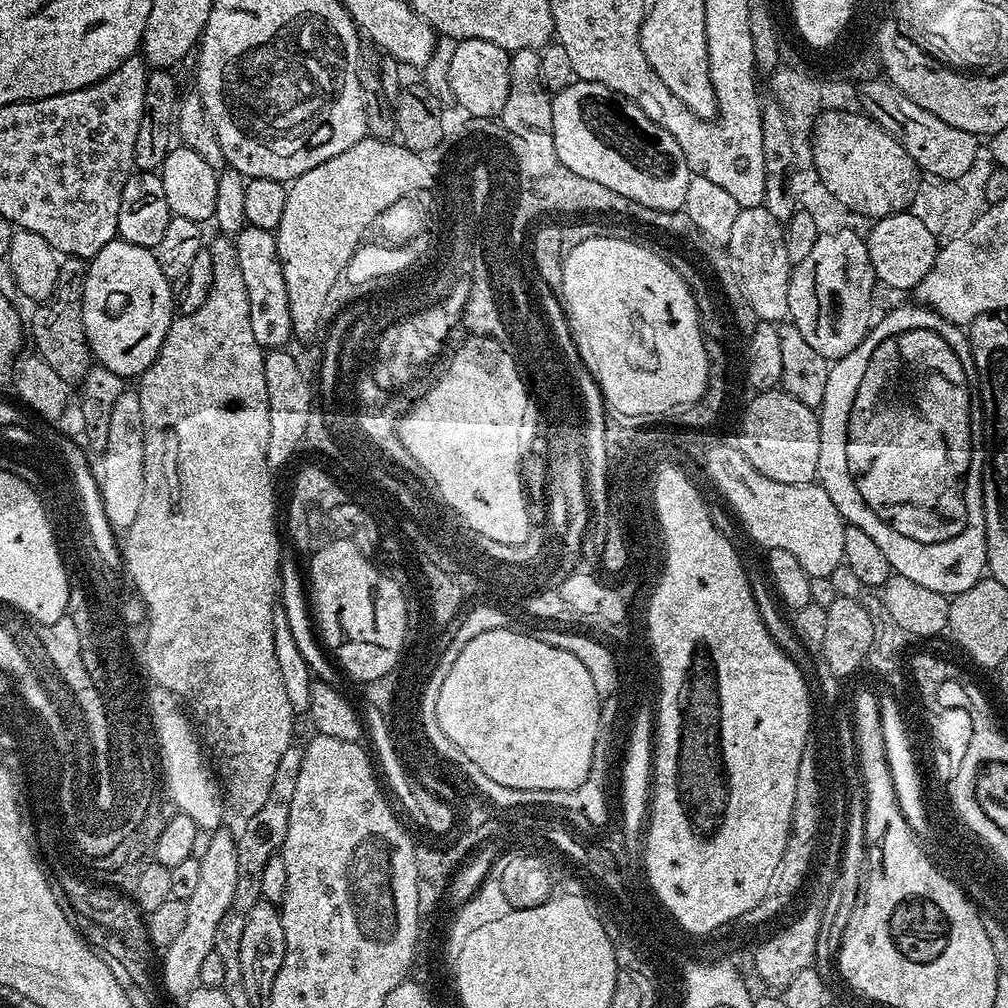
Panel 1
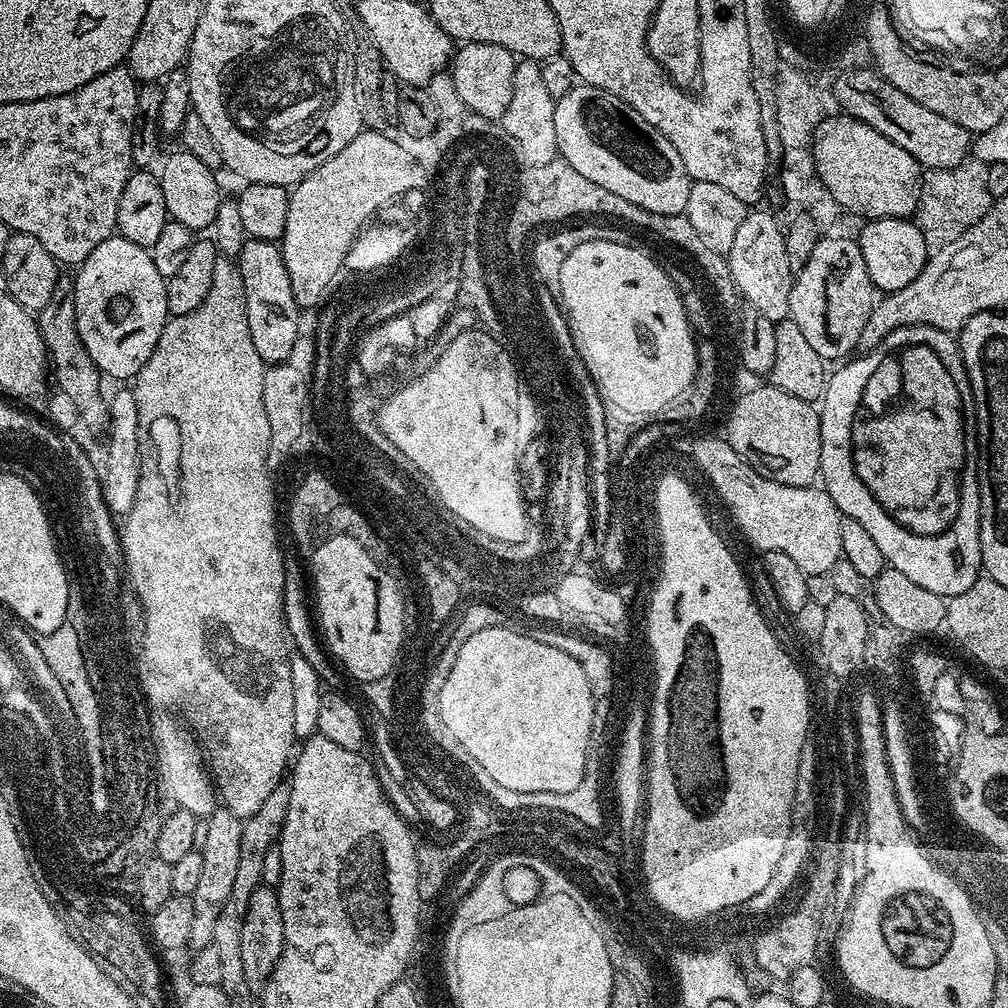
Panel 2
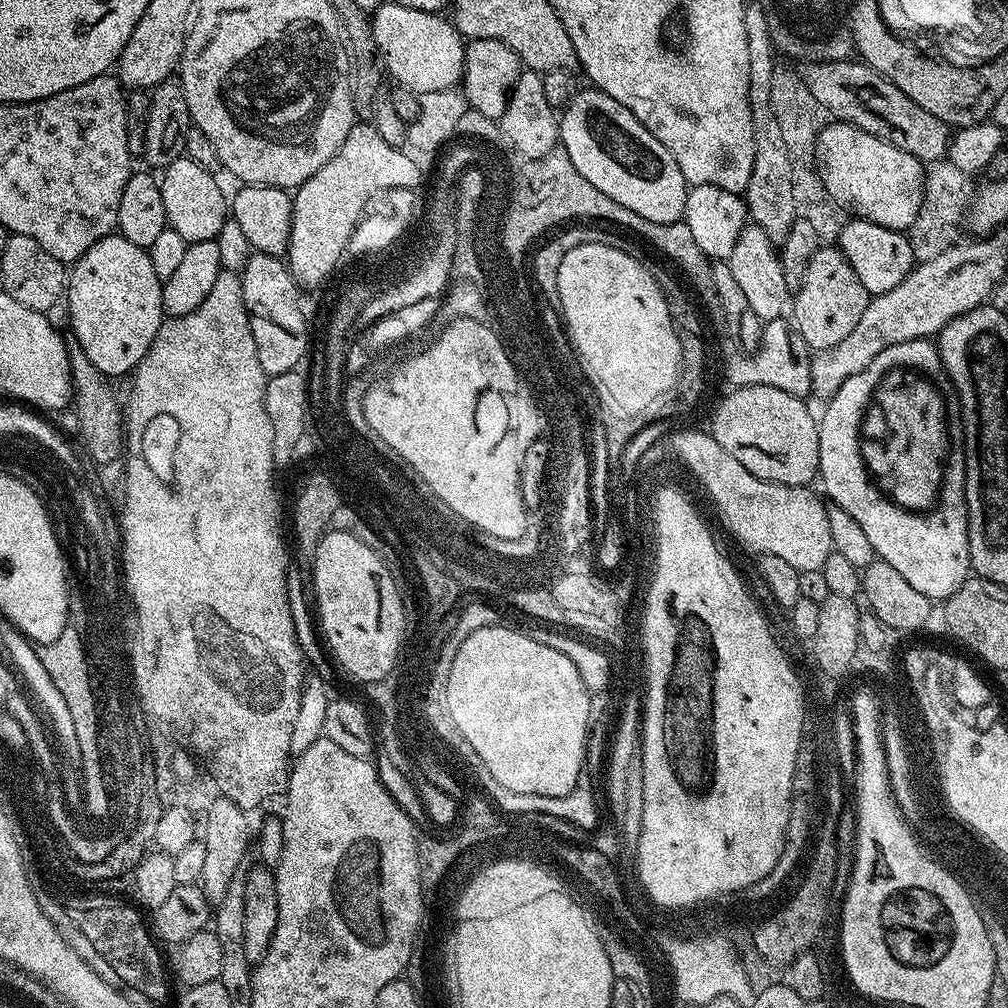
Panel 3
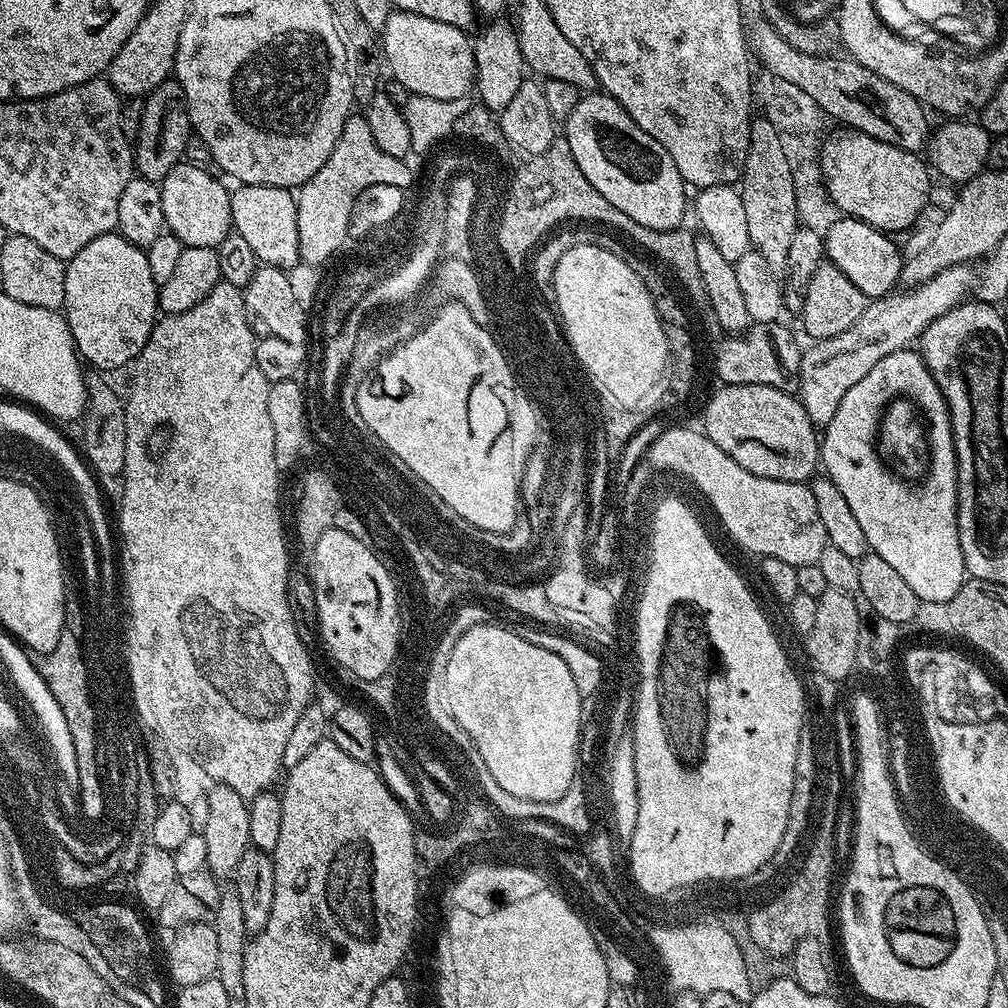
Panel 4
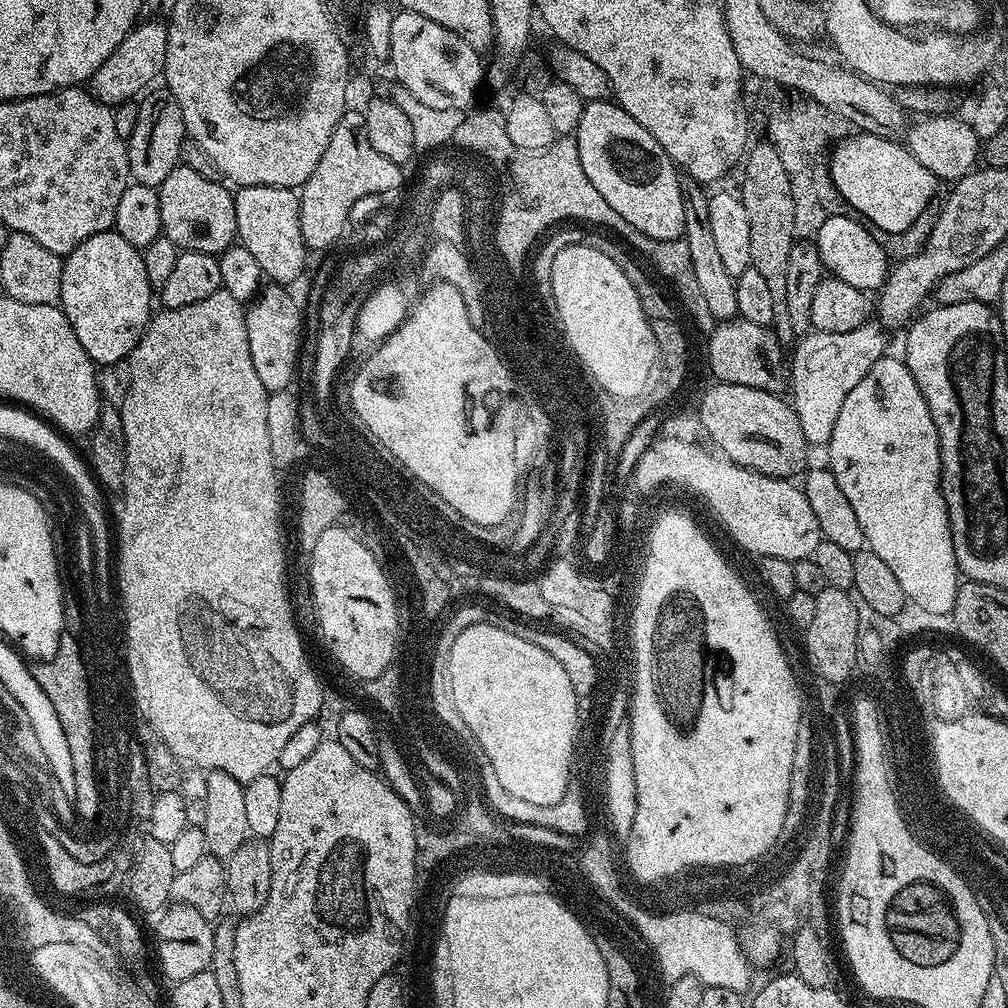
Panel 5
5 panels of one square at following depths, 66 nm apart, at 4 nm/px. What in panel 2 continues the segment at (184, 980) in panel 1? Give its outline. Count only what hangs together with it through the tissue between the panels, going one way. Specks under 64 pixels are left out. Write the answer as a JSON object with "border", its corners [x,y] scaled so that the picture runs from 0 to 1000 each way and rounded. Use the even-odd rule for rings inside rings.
{"border":[[[215,801],[205,811],[200,821],[205,826],[204,839],[198,842],[200,847],[200,868],[196,871],[196,879],[192,882],[190,898],[192,899],[192,920],[188,923],[187,937],[197,942],[209,938],[212,927],[212,915],[216,907],[220,907],[220,899],[224,899],[224,891],[228,891],[228,882],[232,879],[232,870],[236,863],[236,843],[240,839],[239,811],[228,808],[224,801]]]}

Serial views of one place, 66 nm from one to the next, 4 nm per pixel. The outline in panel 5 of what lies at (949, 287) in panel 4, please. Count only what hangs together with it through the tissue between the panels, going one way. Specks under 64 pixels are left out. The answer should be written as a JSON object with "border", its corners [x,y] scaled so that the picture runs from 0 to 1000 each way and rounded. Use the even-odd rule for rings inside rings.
{"border":[[[858,319],[850,325],[838,330],[819,330],[803,328],[798,337],[790,345],[790,350],[784,353],[784,400],[792,411],[792,423],[796,423],[796,431],[803,442],[819,442],[823,438],[823,431],[827,431],[827,419],[831,419],[831,411],[835,408],[835,399],[839,399],[839,391],[859,375],[859,371],[879,351],[877,345],[881,341],[878,326],[869,319]]]}

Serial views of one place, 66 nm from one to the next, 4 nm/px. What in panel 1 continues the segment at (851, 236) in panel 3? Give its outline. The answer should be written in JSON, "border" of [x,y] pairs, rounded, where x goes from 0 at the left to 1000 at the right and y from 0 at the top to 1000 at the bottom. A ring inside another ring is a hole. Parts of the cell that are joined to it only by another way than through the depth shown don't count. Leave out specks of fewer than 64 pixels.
{"border":[[[903,208],[888,210],[885,214],[877,214],[868,219],[859,235],[863,264],[867,268],[870,279],[889,290],[904,291],[923,272],[931,249],[931,237],[923,230],[915,217]]]}

